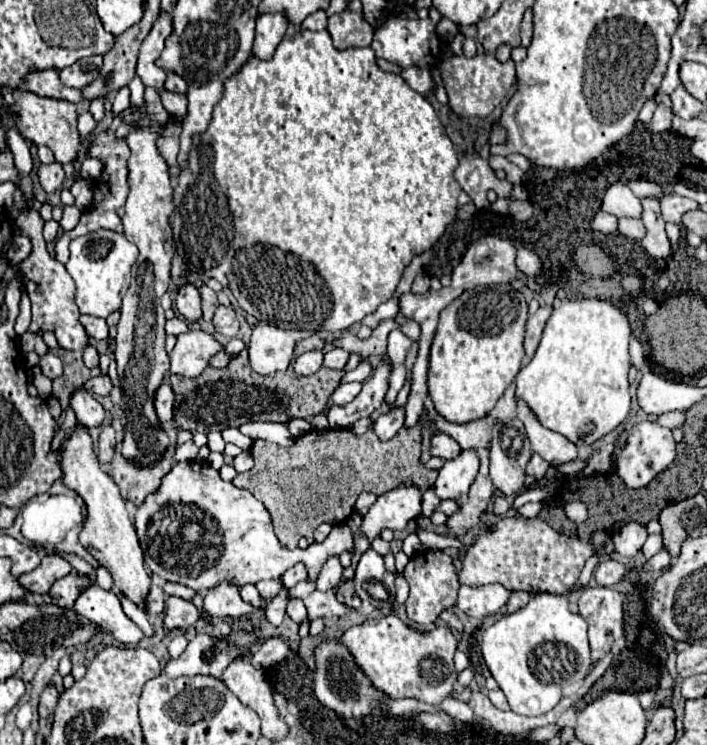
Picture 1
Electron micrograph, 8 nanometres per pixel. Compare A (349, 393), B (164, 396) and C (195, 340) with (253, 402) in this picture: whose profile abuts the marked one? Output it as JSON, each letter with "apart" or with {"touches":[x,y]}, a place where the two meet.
{"A":{"touches":[333,391]},"B":{"touches":[174,398]},"C":{"touches":[188,376]}}

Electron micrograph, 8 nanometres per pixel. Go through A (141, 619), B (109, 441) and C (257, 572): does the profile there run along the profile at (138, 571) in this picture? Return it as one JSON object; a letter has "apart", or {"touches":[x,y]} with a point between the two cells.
{"A":{"touches":[130,601]},"B":{"touches":[98,462]},"C":{"touches":[142,551]}}

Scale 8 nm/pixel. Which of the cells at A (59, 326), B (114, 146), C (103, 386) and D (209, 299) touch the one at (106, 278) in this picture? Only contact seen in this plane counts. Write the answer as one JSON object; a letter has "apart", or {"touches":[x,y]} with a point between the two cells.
{"A":{"touches":[74,289]},"B":{"touches":[85,234]},"C":"apart","D":"apart"}

